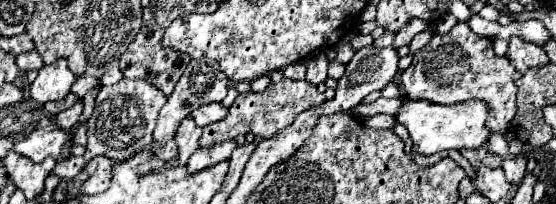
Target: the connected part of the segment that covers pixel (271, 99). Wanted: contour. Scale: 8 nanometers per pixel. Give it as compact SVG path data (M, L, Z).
M283 78L277 84L269 84L269 88L261 94L255 94L255 92L239 94L235 98L233 106L229 108L229 114L223 120L219 120L215 124L207 124L207 128L203 128L199 144L201 144L201 148L211 148L219 142L235 140L237 136L245 136L245 134L271 138L281 128L289 126L297 118L297 114L301 114L303 110L319 104L321 98L323 96L321 96L321 92L317 90L315 84L309 84L307 80L289 80L289 78Z

